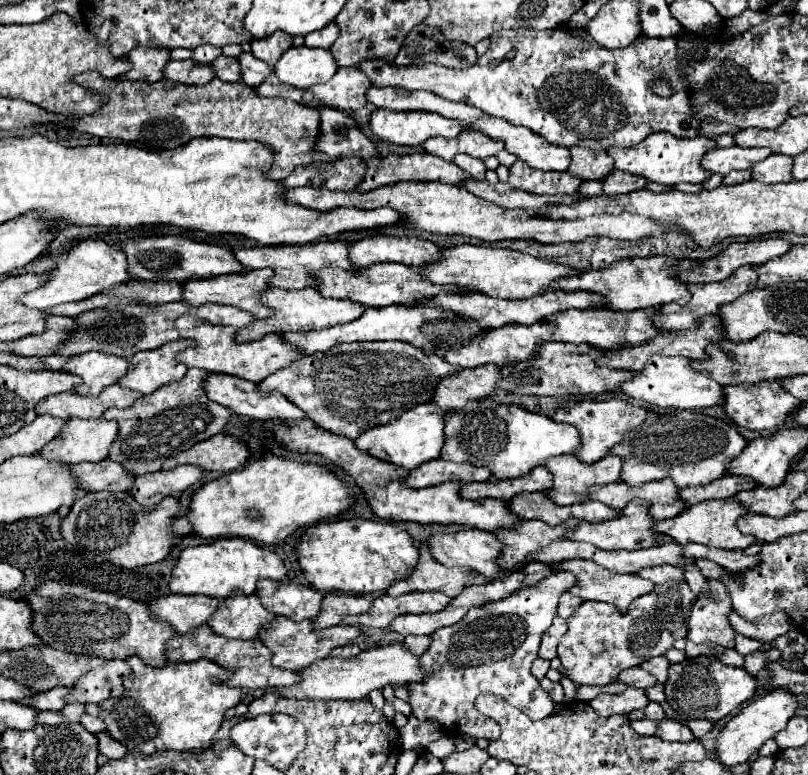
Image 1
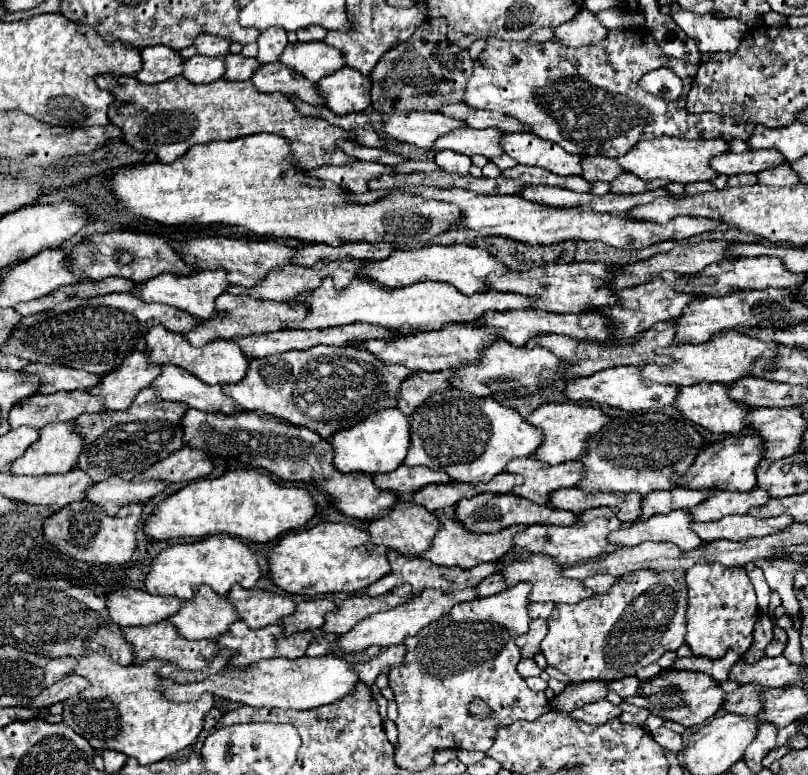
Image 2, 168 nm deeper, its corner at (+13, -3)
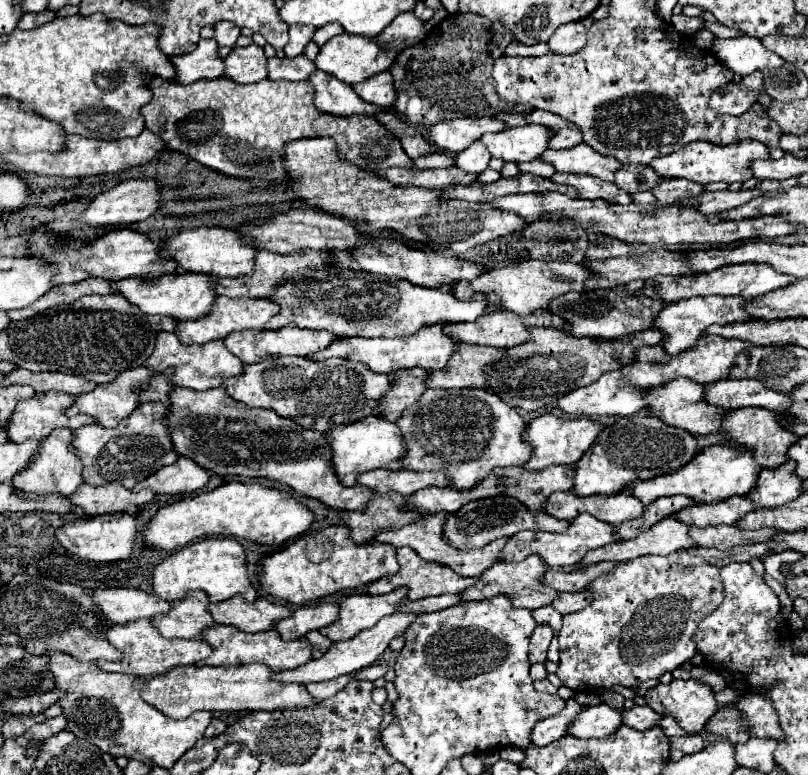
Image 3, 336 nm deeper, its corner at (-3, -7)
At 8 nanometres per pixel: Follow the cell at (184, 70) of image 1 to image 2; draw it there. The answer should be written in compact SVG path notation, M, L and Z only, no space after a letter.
M194 56L184 62L184 72L182 72L190 82L194 84L206 84L214 82L224 76L224 56L220 58L210 58L210 56Z

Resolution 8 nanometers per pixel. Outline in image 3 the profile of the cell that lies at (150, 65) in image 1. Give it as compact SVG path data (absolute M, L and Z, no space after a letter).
M200 40L194 52L172 56L170 62L176 68L176 82L190 84L196 80L214 80L220 78L224 72L222 60L216 56L218 44L214 40Z

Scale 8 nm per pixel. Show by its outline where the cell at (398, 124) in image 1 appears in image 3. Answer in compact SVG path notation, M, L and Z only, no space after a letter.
M462 118L462 120L442 120L438 124L428 126L428 138L440 148L448 152L462 152L474 140L478 140L486 132L500 132L504 124L492 118Z

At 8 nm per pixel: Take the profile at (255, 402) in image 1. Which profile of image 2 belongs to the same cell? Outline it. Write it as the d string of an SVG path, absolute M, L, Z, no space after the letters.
M164 364L160 376L152 382L156 396L168 402L184 402L188 408L204 410L204 412L232 412L240 408L232 398L224 396L220 384L210 386L192 376L190 372L176 368L172 364Z

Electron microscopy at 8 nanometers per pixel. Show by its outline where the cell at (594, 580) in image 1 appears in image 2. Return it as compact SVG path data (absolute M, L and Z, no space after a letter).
M508 552L508 556L502 556L498 560L498 564L500 564L498 574L502 574L502 578L504 578L504 582L506 582L508 588L514 586L514 584L518 584L518 582L530 582L532 584L532 592L528 594L530 602L554 602L554 604L564 602L564 604L576 604L576 602L586 600L586 598L590 598L594 594L592 590L584 588L580 580L568 580L568 578L564 578L560 574L562 568L550 556L544 556L544 554L526 554L526 556L518 556L516 558L516 556L512 556Z

